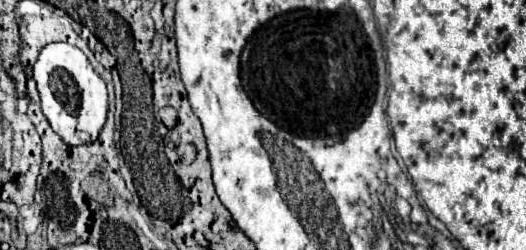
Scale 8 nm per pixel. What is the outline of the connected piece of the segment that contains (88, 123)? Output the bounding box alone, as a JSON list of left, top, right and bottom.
[33,43,107,145]

